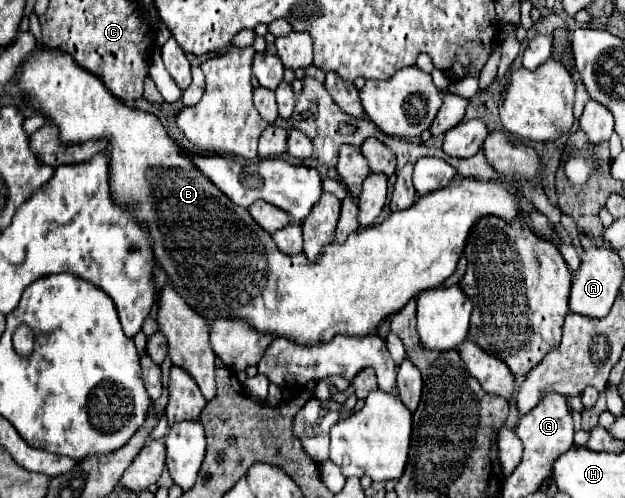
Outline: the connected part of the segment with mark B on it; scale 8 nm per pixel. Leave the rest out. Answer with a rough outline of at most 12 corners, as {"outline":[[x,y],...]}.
{"outline":[[61,50],[19,86],[203,318],[363,336],[457,268],[515,178],[455,178],[319,260],[283,254],[157,116]]}

